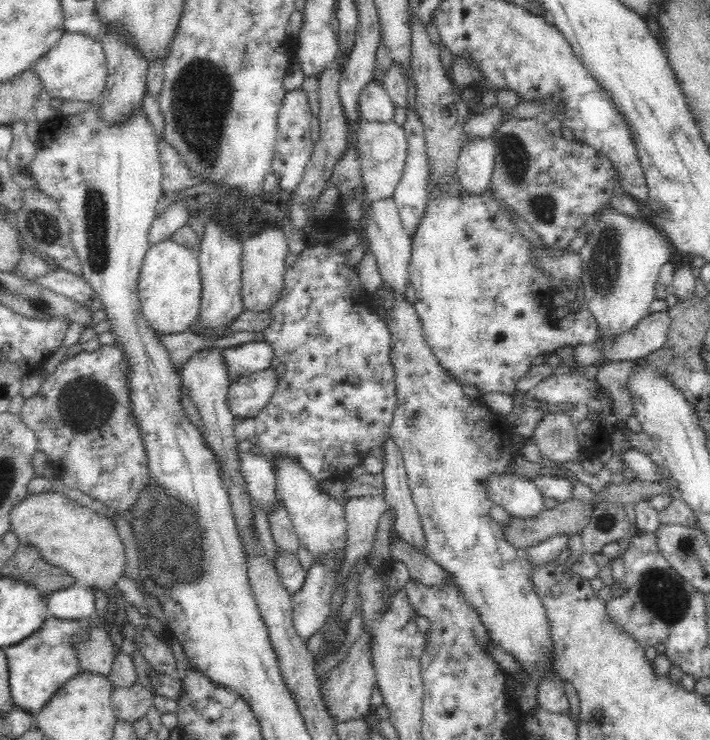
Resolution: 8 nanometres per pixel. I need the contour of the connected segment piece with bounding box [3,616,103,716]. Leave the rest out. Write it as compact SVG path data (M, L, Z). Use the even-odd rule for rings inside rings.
M49 617L34 634L24 638L19 644L4 648L8 664L10 693L13 703L32 716L51 700L76 674L80 674L80 664L74 651L73 638L78 630L88 626L103 626L95 618L81 620L61 620Z

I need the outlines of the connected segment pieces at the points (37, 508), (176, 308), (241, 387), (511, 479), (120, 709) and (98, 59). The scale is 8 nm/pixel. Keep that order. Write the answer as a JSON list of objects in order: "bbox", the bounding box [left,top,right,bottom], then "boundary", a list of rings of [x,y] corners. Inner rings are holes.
[{"bbox":[10,490,124,588],"boundary":[[[51,490],[29,494],[10,511],[11,531],[20,543],[35,546],[44,560],[63,568],[76,584],[86,588],[112,588],[124,574],[124,545],[111,519],[82,506],[64,493]]]},{"bbox":[137,238,202,334],"boundary":[[[171,238],[149,246],[139,273],[137,289],[143,317],[157,334],[190,331],[201,309],[202,280],[198,250],[176,244]]]},{"bbox":[226,367,280,418],"boundary":[[[271,367],[230,382],[226,403],[234,418],[256,417],[268,404],[280,380]]]},{"bbox":[487,473,546,518],"boundary":[[[492,473],[487,478],[487,495],[493,504],[498,504],[508,512],[509,516],[528,518],[540,514],[542,509],[546,509],[543,503],[543,494],[532,481],[525,477],[520,477],[515,473]]]},{"bbox":[111,684,153,723],"boundary":[[[134,684],[130,688],[114,686],[111,703],[116,718],[133,723],[136,719],[144,717],[153,705],[153,696],[153,692],[140,684]]]},{"bbox":[32,31,108,102],"boundary":[[[66,31],[61,39],[35,62],[32,69],[51,97],[91,102],[99,99],[105,88],[108,76],[106,62],[99,38]]]}]

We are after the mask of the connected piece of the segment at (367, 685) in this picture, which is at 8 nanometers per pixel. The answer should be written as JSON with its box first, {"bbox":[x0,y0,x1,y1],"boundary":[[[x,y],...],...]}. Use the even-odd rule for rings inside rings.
{"bbox":[321,630,377,723],"boundary":[[[362,630],[362,634],[350,646],[348,654],[328,673],[328,678],[321,684],[322,703],[336,723],[360,718],[370,709],[370,694],[377,684],[372,664],[372,648],[371,632]]]}

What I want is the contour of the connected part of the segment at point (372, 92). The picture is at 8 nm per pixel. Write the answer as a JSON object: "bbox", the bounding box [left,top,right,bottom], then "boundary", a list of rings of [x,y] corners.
{"bbox":[358,81,396,122],"boundary":[[[370,81],[358,95],[358,110],[364,120],[390,122],[396,108],[383,85]]]}

